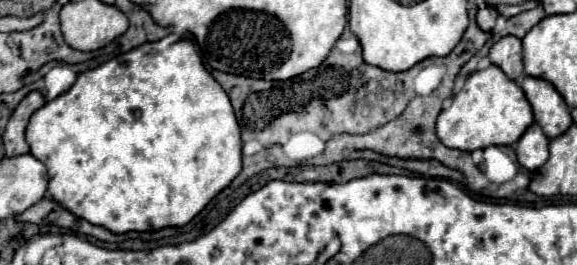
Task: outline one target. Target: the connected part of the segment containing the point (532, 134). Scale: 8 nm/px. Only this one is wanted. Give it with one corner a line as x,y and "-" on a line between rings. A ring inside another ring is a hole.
532,123
516,143
518,163
528,171
540,169
548,161
548,137
538,123

